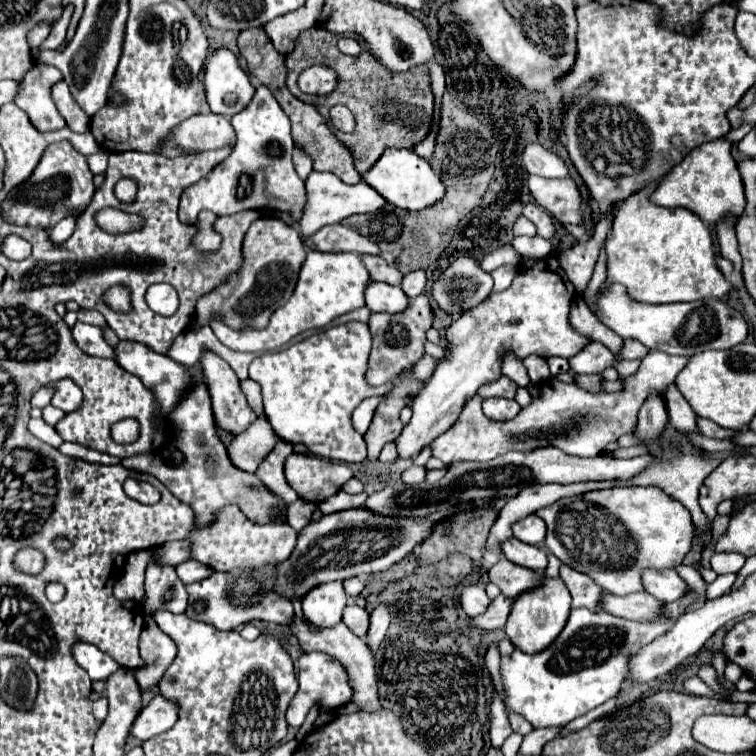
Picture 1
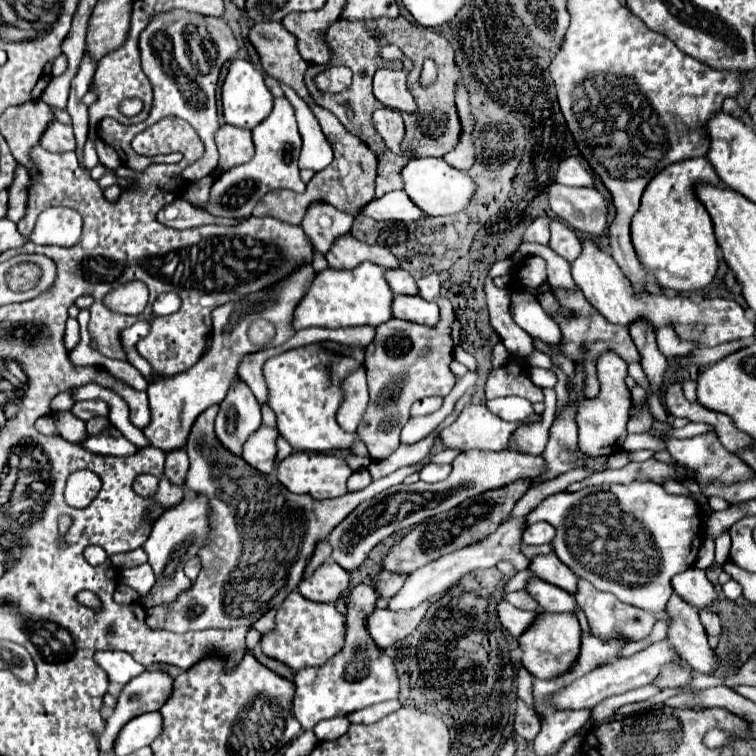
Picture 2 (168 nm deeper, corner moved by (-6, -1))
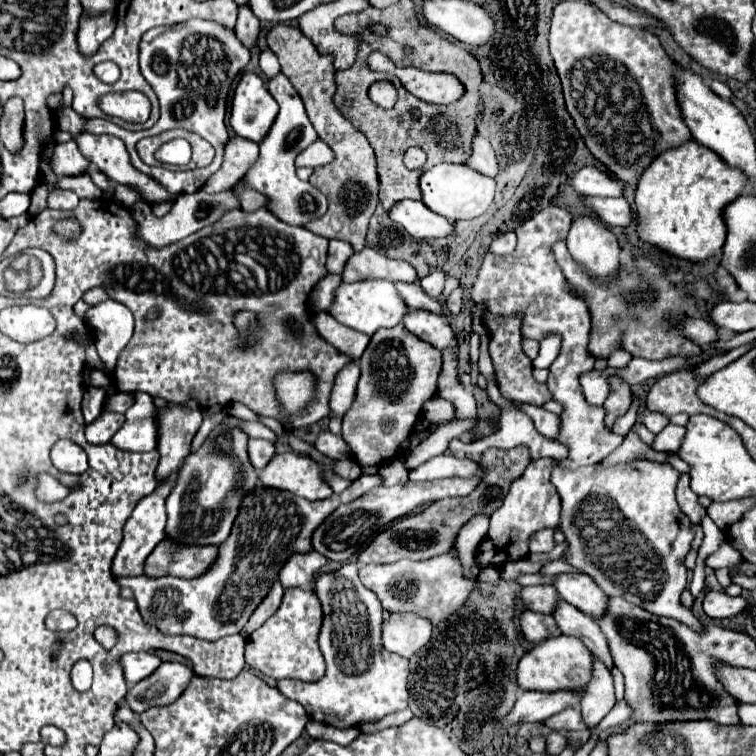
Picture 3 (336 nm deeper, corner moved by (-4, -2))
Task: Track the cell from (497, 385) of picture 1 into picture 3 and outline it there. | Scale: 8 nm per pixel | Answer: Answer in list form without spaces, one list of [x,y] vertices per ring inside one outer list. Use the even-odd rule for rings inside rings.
[[[487,312],[485,314],[485,322],[487,322],[489,332],[491,332],[489,356],[493,360],[495,374],[499,378],[501,394],[507,400],[519,400],[519,402],[535,404],[535,406],[543,406],[545,402],[549,402],[551,400],[549,388],[533,378],[531,360],[521,350],[521,314],[517,314],[517,318],[497,318],[497,314],[489,314]]]

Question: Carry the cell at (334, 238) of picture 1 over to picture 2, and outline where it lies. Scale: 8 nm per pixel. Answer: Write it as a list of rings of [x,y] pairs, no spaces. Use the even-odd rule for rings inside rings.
[[[351,233],[337,237],[335,245],[325,255],[329,267],[333,269],[353,269],[361,261],[373,261],[375,265],[393,269],[399,267],[399,261],[393,257],[393,253],[387,247],[381,245],[367,245],[359,239],[355,239]]]

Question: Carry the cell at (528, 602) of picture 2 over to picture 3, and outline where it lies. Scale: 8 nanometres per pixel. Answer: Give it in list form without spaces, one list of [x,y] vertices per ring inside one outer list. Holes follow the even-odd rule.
[[[525,586],[521,592],[521,602],[533,610],[533,612],[543,612],[543,614],[553,614],[557,608],[559,594],[553,586]]]

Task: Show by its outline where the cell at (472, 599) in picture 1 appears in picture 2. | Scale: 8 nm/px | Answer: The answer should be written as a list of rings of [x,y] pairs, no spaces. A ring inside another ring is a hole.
[[[505,599],[497,603],[497,617],[501,621],[501,625],[515,637],[519,637],[519,633],[523,633],[531,621],[535,619],[537,611],[523,611],[523,609],[517,609],[513,607],[511,603],[507,603]]]

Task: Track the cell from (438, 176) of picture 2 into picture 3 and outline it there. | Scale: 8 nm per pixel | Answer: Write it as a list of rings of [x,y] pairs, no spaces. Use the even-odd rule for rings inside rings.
[[[437,164],[421,176],[421,192],[423,192],[423,204],[429,210],[453,222],[473,220],[485,214],[485,210],[491,206],[493,196],[495,196],[495,180],[475,172],[467,164],[461,164],[461,166],[459,164]]]

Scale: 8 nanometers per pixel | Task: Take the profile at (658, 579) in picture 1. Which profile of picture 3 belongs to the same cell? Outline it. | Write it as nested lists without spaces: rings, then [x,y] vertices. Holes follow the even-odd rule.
[[[707,592],[703,608],[707,616],[721,620],[721,618],[729,618],[729,616],[745,612],[749,608],[749,602],[743,596],[731,598],[725,592]]]

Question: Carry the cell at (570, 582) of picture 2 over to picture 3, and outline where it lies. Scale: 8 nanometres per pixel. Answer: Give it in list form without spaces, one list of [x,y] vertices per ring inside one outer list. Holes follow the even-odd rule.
[[[559,574],[555,580],[559,596],[591,618],[605,616],[609,598],[587,574]]]

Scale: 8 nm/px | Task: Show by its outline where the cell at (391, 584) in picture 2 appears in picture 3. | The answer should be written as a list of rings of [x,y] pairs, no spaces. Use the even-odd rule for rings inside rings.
[[[447,554],[419,562],[403,558],[401,562],[393,562],[393,564],[367,564],[359,568],[359,578],[365,588],[375,592],[375,596],[381,600],[383,610],[387,610],[389,614],[399,614],[399,612],[421,614],[421,618],[427,618],[433,626],[447,620],[457,610],[461,610],[469,594],[477,586],[477,580],[465,578],[459,558]]]

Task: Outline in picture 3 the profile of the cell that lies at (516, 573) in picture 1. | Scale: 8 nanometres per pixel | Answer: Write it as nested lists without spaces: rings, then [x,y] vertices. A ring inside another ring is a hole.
[[[565,600],[557,604],[557,612],[553,614],[553,618],[557,620],[557,626],[561,628],[563,634],[579,638],[589,648],[589,652],[607,666],[607,670],[613,670],[615,664],[609,654],[607,638],[593,618],[589,618],[587,614],[581,614],[581,610],[577,610],[575,606],[569,606]]]

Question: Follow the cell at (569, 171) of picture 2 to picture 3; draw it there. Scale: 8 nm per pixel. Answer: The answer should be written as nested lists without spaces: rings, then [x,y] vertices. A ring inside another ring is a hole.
[[[585,166],[573,174],[573,188],[585,196],[601,198],[621,198],[625,194],[625,184],[621,184],[613,174],[601,172],[595,166]]]

